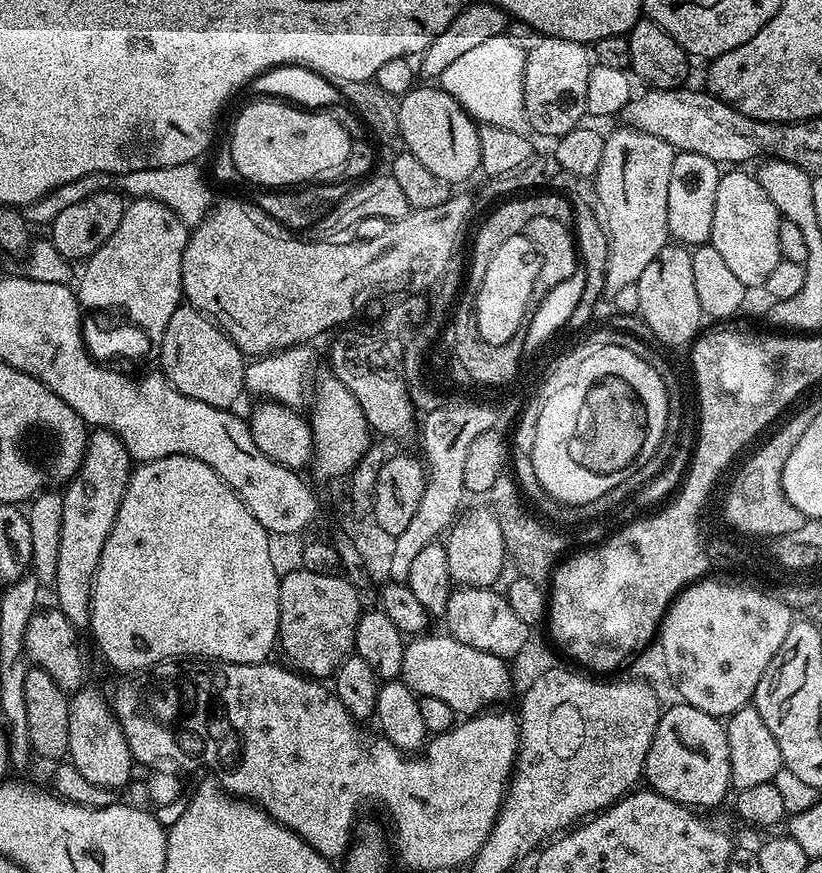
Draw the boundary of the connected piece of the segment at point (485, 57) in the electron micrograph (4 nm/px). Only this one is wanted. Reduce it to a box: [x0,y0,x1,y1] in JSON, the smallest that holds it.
[439,34,530,136]

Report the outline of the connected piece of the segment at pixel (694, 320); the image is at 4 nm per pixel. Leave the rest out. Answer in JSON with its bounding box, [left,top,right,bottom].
[635,245,704,346]

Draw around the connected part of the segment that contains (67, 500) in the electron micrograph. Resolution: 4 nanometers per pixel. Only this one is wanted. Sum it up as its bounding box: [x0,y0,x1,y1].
[54,430,134,625]

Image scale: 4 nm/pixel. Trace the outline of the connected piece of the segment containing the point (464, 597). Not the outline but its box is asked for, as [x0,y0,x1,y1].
[442,587,530,658]

